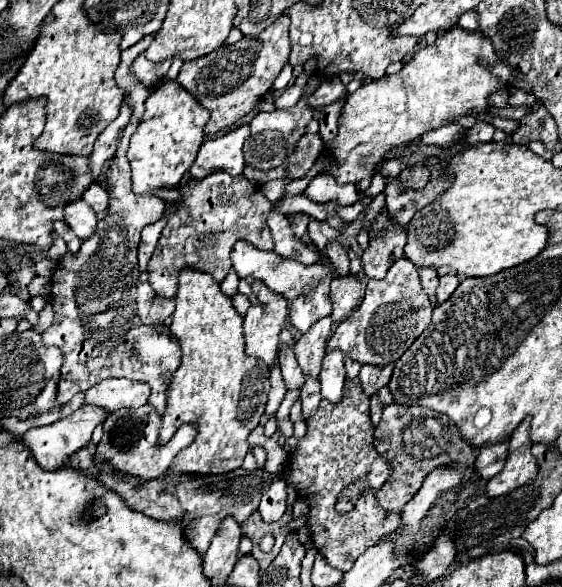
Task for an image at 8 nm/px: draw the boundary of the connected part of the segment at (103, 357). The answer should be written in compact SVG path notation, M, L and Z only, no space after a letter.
M153 36L143 38L137 46L131 46L121 52L121 64L115 72L117 84L131 96L133 116L127 124L121 144L111 158L105 178L107 178L107 192L109 192L109 214L99 220L95 236L81 244L77 254L65 254L53 272L51 278L51 306L55 312L53 324L41 334L41 342L45 346L57 346L63 352L63 366L59 378L59 394L57 402L65 404L77 392L89 390L97 382L123 376L129 380L141 380L151 386L153 404L159 414L165 408L165 390L173 370L177 370L177 358L181 356L177 338L171 336L165 324L145 326L137 318L135 298L137 298L137 246L141 228L147 224L157 222L163 216L165 202L151 194L133 194L131 190L131 168L127 160L129 138L137 128L137 122L145 110L145 98L149 90L129 78L127 68L151 44Z

